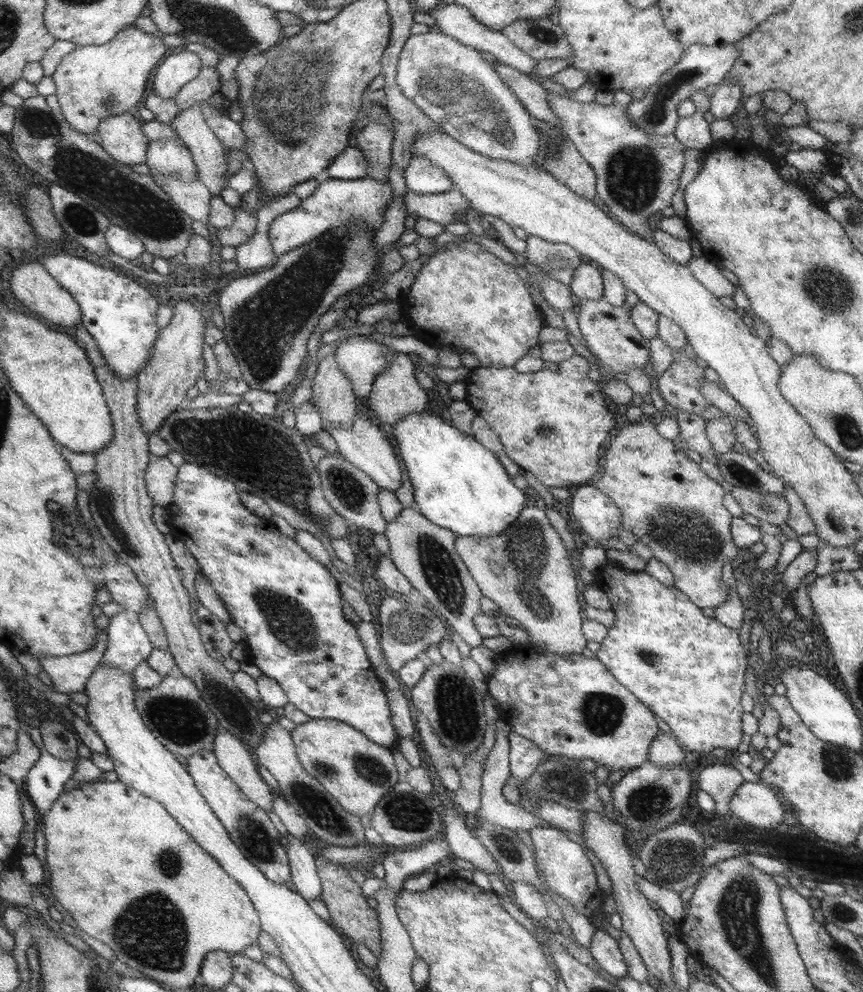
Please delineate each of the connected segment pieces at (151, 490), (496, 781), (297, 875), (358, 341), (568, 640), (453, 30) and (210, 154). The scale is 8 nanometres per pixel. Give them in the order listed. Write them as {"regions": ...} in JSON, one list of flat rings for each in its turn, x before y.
{"regions":[[[156,457,151,464,148,464,147,490,156,505,169,508,173,500,178,472,178,468,166,457]],[[501,717,496,722,496,738,495,743,486,758,486,768,483,772,482,781,482,806,478,811,475,812,477,820,482,820,482,822,490,822,490,824,498,824,502,828,508,828,510,830,517,830,517,828,522,828,522,830,531,831,533,828,540,827,544,828,548,826,548,823,540,817,537,817,534,813,526,811,522,805,514,805,510,803,504,794,502,793,502,788,507,784,508,778,511,776,509,768,509,758,510,758,510,733,514,731,514,726,510,726,506,720]],[[288,834,288,855,291,856,292,882,305,899,320,898,323,887,316,870,315,856,298,837]],[[351,335,340,339,334,358,350,378,355,396,363,397,371,394,376,376,386,370,386,362,390,362,394,352,388,345,364,335]],[[538,506,524,508,514,523,509,524,502,534,494,538,456,537,456,552,479,585,482,596,494,601,500,607,502,616,516,618,516,621,520,622,520,628,528,632,529,642,534,649,542,653,556,653,562,656,581,653,588,644,580,628,582,610,578,604,578,586,576,586,578,582,576,582,576,572,572,570,572,562,566,547,560,542,559,532,552,527,544,510,540,510]],[[441,3,435,10,429,11,426,14,436,19,436,24,444,35,455,38,457,41,460,41,460,44,468,45,480,52,490,52,500,64,512,66,512,68,519,69,521,73,528,76,537,76,537,61,532,56,526,54,526,52,522,52,506,35,479,24,464,6,459,6,456,3,450,5]],[[202,102,178,112,176,120,172,120,170,125,174,130,174,134,184,142,192,153,200,181,204,183,204,186,212,193,212,196,220,196,220,192,226,188,225,184,230,178,226,162,226,150,224,150,222,142,216,138,216,134,212,132,212,128,208,126,200,107,202,107]]]}

